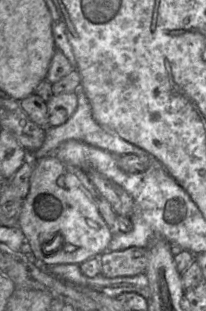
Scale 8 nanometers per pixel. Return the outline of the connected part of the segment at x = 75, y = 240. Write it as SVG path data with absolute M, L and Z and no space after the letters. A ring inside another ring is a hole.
M45 157L37 161L31 177L27 195L19 220L32 253L37 260L47 266L62 264L82 264L91 258L101 256L108 248L112 230L88 196L87 187L92 187L87 173L55 157ZM61 240L56 253L45 255L44 247Z

